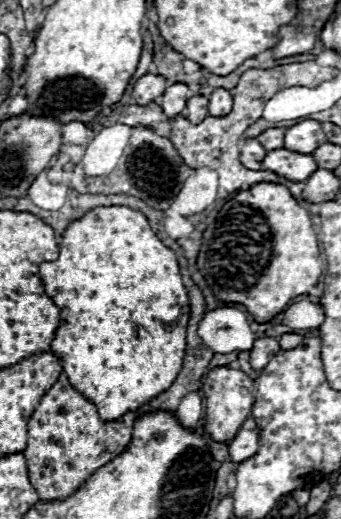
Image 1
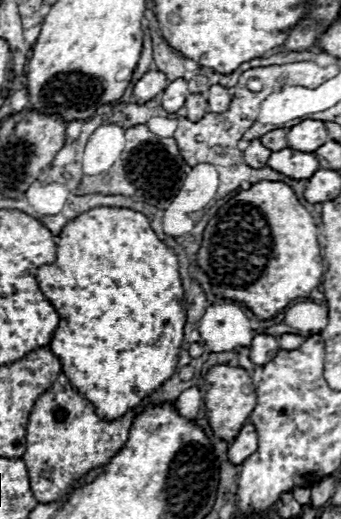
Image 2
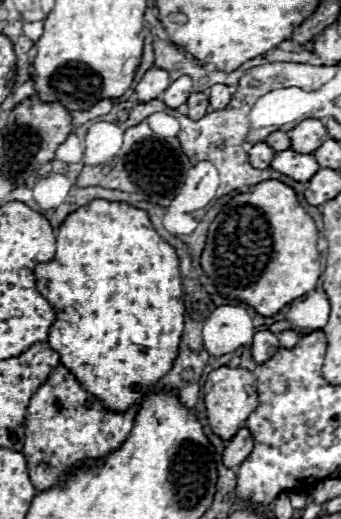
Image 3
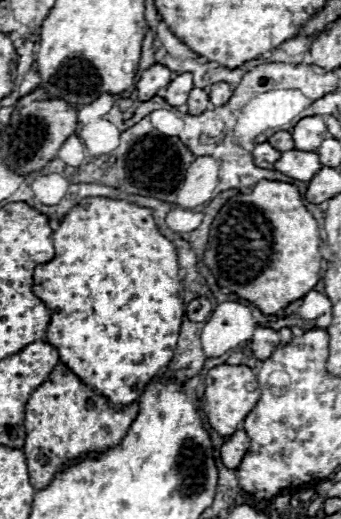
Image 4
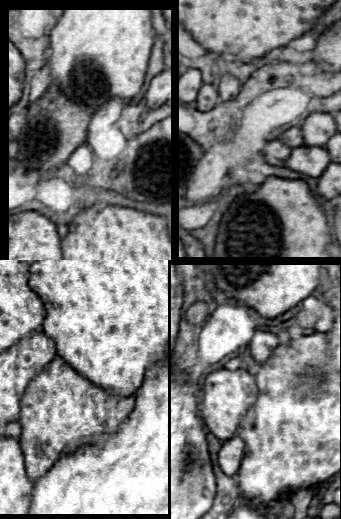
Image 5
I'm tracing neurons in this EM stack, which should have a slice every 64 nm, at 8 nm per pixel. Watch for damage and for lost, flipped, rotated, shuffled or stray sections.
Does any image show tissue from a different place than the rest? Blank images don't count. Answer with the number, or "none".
none

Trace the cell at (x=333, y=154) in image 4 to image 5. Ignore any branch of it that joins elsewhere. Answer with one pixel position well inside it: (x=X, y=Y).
(x=340, y=147)

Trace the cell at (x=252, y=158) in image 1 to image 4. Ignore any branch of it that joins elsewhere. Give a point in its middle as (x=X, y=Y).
(x=265, y=157)

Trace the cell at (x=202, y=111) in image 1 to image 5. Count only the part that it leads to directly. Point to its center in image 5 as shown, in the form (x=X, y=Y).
(x=209, y=95)

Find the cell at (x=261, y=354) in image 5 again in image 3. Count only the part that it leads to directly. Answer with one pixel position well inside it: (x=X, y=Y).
(x=265, y=344)

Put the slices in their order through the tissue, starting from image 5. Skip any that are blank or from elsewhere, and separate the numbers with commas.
5, 4, 3, 2, 1

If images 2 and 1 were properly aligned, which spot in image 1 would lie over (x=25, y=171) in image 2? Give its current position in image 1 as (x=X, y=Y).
(x=28, y=166)

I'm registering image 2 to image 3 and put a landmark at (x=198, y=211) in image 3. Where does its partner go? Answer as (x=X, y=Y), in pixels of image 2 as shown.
(x=197, y=210)

